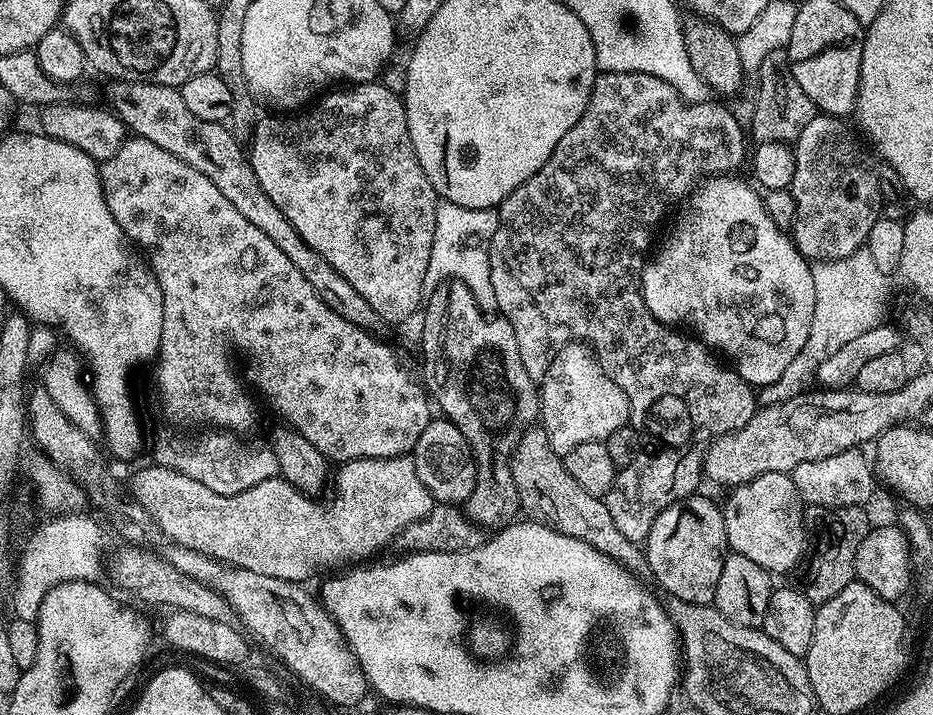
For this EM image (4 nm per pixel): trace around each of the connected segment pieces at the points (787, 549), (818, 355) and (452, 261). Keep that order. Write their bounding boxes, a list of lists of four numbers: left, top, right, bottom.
[[722,472,806,574],[757,247,888,405],[424,200,499,314]]

